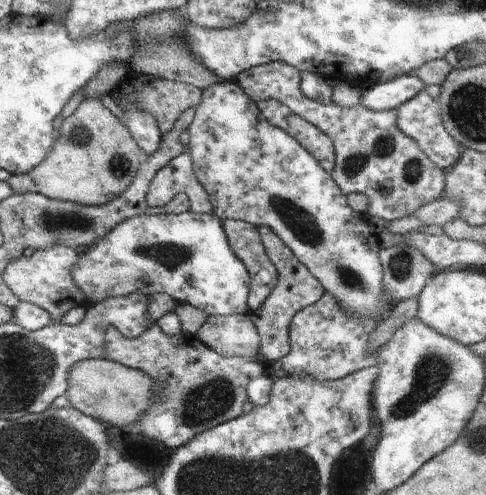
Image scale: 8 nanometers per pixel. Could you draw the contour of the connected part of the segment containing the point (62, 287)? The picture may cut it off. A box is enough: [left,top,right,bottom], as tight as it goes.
[3,246,87,323]

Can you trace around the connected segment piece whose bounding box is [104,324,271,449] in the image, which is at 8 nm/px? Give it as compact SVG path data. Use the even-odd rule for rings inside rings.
M156 324L151 325L148 331L140 334L138 338L127 338L114 326L108 326L104 336L104 359L140 370L156 382L156 396L137 424L140 424L140 432L144 436L164 442L168 448L177 449L196 438L198 434L243 414L242 406L247 400L248 382L254 378L261 378L271 371L265 364L254 359L221 356L207 348L195 335L183 332L168 335Z

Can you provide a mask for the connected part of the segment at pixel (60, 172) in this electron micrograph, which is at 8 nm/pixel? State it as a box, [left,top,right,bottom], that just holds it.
[7,98,144,206]

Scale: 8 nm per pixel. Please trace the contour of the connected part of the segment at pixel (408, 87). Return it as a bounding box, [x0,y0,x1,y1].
[362,76,424,110]

